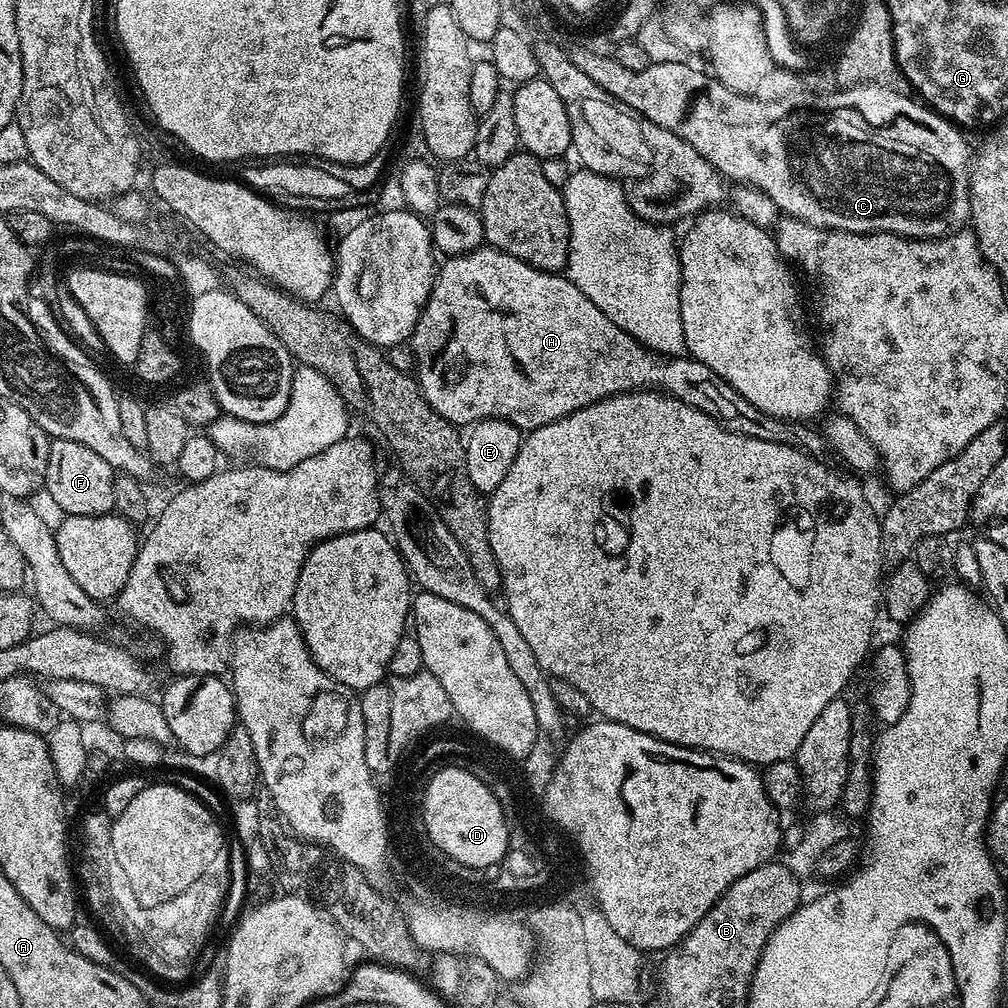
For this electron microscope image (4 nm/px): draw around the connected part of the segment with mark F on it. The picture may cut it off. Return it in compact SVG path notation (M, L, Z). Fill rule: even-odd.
M52 440L48 445L46 492L61 508L64 516L107 516L114 509L114 482L117 473L94 450L82 442Z

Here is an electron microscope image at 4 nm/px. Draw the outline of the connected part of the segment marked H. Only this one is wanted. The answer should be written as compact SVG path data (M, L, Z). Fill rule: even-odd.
M491 246L447 257L439 265L430 298L412 332L410 349L420 393L434 411L457 426L471 426L480 420L505 420L527 434L608 396L655 390L702 410L702 414L714 418L728 432L794 446L817 458L827 457L830 452L828 439L817 427L779 420L758 410L734 386L718 378L710 366L687 354L662 356L645 348L626 330L610 322L567 275L543 272Z

